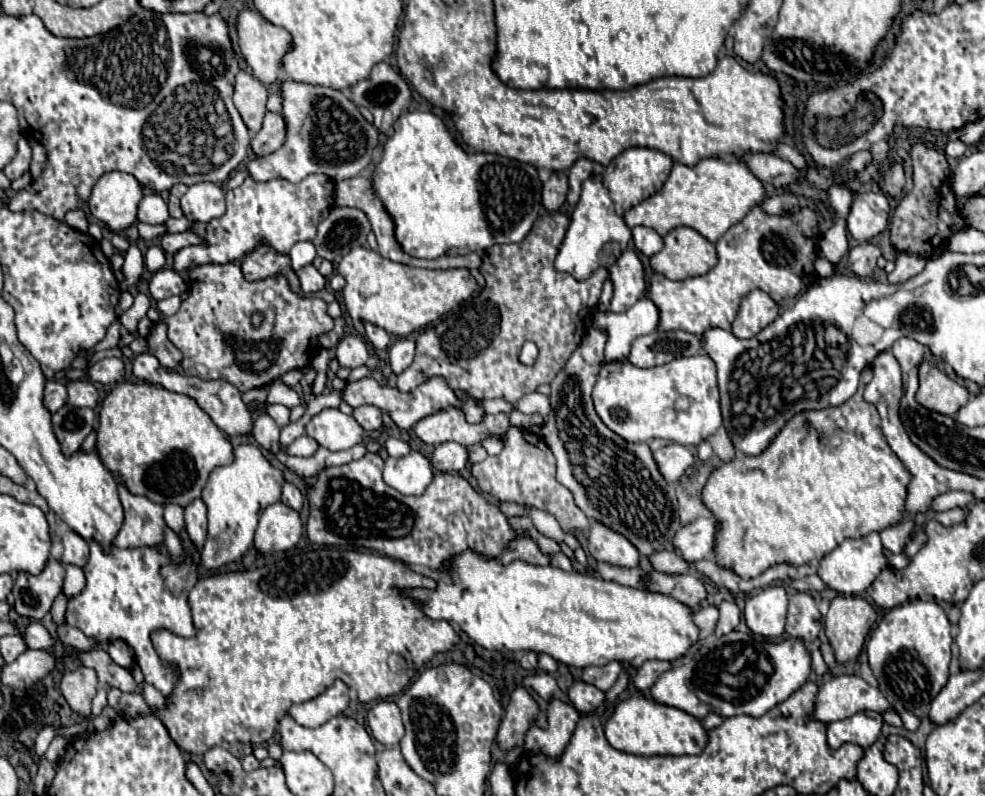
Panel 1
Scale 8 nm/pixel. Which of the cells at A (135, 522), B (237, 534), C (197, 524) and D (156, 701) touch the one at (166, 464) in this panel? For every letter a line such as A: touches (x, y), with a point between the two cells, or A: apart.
A: touches (139, 494)
B: touches (214, 469)
C: touches (191, 502)
D: apart

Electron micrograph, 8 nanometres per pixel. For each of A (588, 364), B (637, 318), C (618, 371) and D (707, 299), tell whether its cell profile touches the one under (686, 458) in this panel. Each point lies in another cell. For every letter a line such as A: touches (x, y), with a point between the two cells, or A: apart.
A: touches (660, 471)
B: apart
C: touches (680, 443)
D: apart

